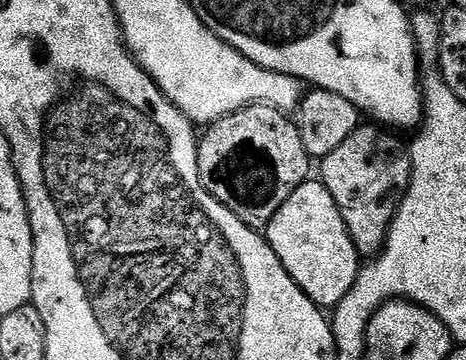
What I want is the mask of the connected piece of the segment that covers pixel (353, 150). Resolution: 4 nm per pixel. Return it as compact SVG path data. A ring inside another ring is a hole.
M375 123L360 124L358 129L337 147L329 156L322 158L323 174L321 180L329 195L333 195L333 203L337 203L337 211L341 211L341 219L345 219L345 227L357 247L360 258L371 259L383 248L387 233L391 229L391 221L407 188L411 182L411 155L406 144L402 145L390 128L380 127Z

